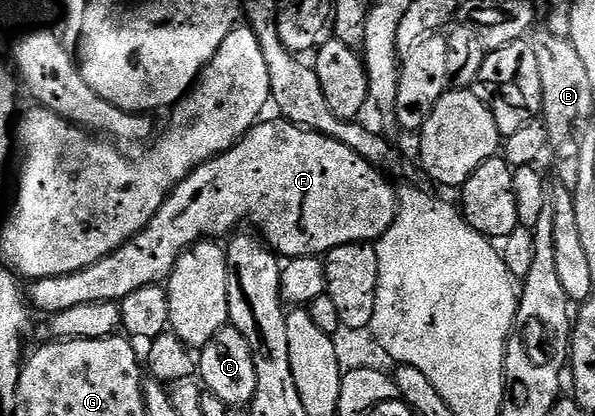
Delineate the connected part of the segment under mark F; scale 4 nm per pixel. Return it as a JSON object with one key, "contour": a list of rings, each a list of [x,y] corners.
{"contour":[[[285,120],[266,121],[259,121],[230,150],[196,167],[180,185],[170,191],[146,227],[121,248],[104,256],[104,260],[96,260],[96,264],[75,274],[33,279],[28,286],[29,305],[37,313],[39,310],[45,316],[53,316],[68,312],[68,308],[76,308],[76,304],[120,304],[124,296],[140,288],[165,283],[185,250],[203,239],[222,240],[222,237],[225,239],[233,235],[241,227],[238,225],[242,221],[259,226],[262,229],[262,241],[286,260],[325,256],[332,248],[353,242],[374,244],[384,236],[384,232],[388,232],[388,228],[392,228],[398,211],[398,196],[395,187],[390,187],[389,180],[382,175],[385,173],[379,167],[326,134],[305,130]]]}

